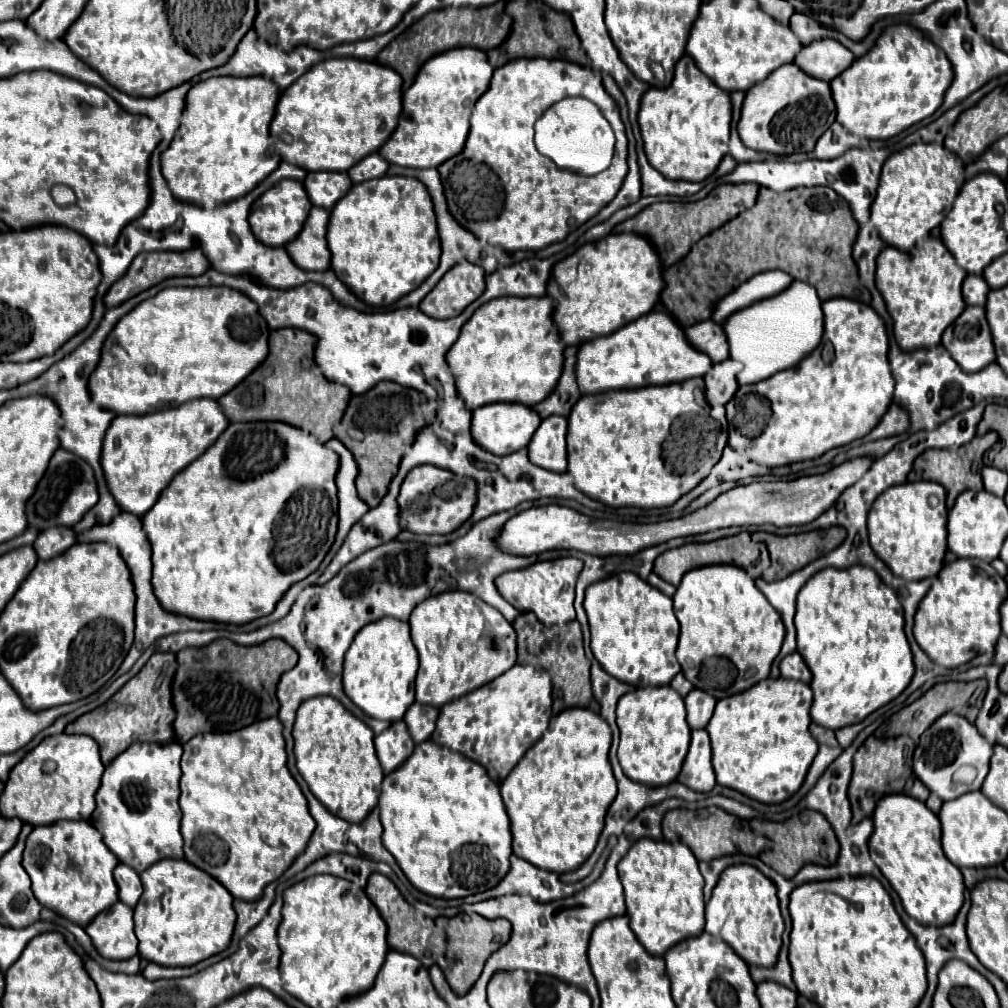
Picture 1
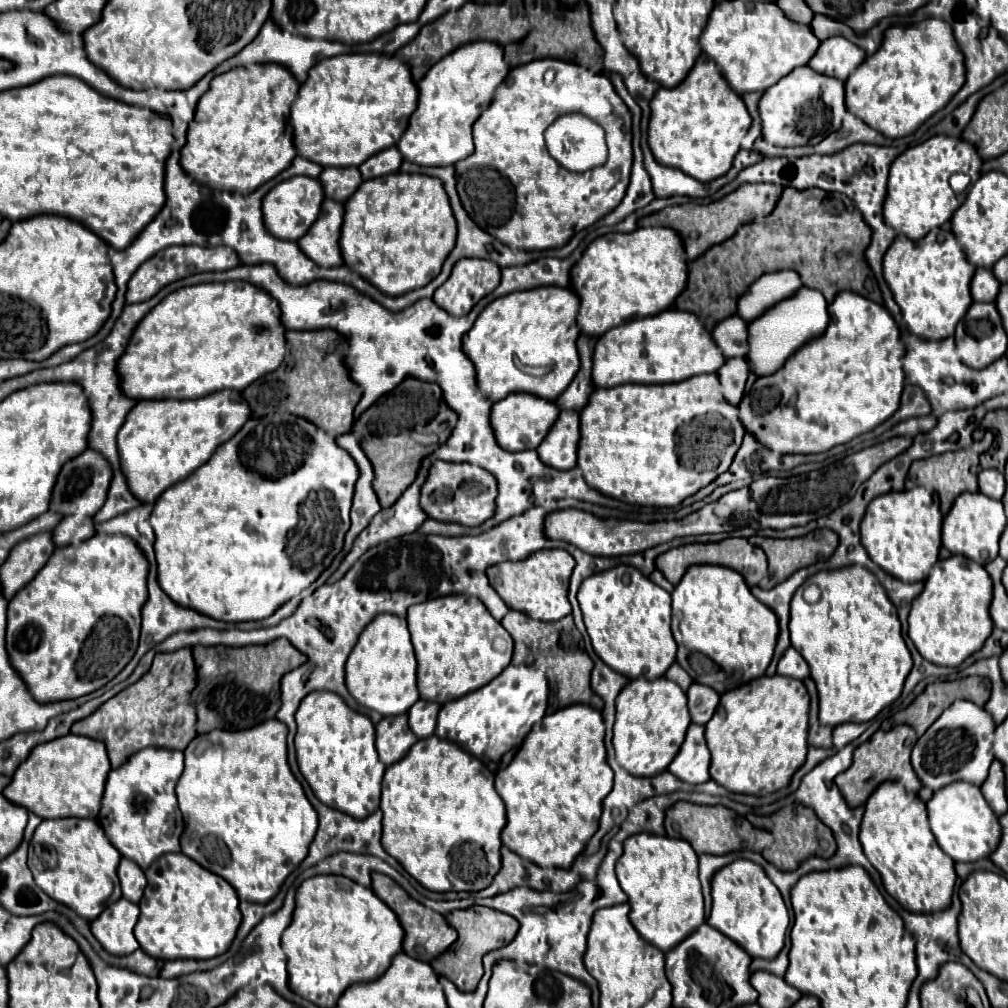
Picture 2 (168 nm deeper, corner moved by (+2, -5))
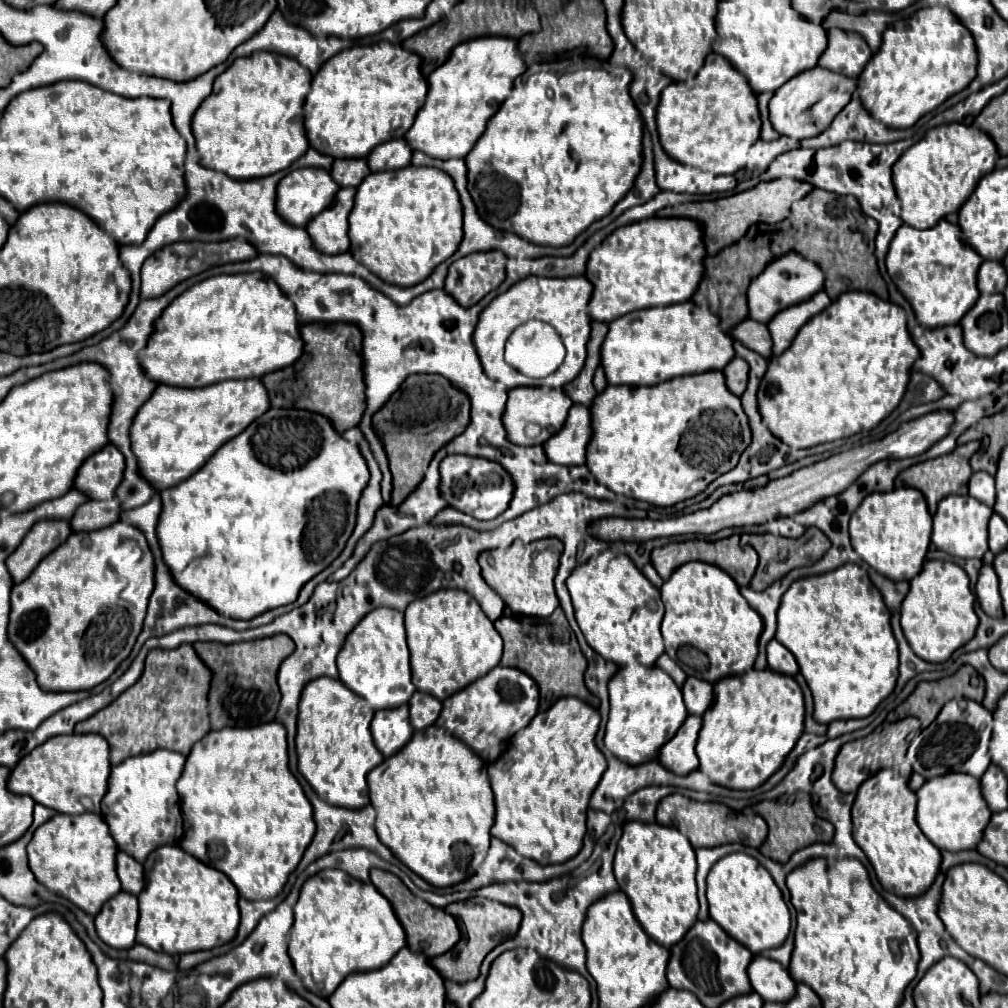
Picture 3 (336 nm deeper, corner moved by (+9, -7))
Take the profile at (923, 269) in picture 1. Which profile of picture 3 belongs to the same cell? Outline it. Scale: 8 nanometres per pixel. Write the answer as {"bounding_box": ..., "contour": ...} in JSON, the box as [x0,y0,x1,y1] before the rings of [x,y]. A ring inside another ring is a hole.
{"bounding_box":[886,220,982,328],"contour":[[[940,220],[934,228],[928,230],[914,230],[908,224],[900,226],[886,256],[890,278],[908,298],[918,322],[924,328],[958,324],[962,320],[962,316],[980,296],[976,286],[980,264],[982,256],[972,252],[970,244],[964,242],[958,224],[950,224],[948,220]]]}

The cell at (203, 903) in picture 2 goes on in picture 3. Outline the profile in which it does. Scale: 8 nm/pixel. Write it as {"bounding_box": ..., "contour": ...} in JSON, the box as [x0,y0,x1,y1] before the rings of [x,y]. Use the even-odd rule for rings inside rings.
{"bounding_box":[136,846,240,956],"contour":[[[180,846],[156,848],[144,862],[146,886],[140,892],[140,920],[136,942],[156,952],[180,956],[210,950],[230,942],[240,924],[238,890],[224,872],[218,872]]]}

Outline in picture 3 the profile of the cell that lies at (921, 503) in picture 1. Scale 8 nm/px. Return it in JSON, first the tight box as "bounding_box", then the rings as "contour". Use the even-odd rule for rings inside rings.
{"bounding_box":[850,488,932,580],"contour":[[[896,488],[892,492],[868,494],[850,520],[850,538],[856,554],[876,572],[890,580],[912,580],[924,562],[930,546],[932,516],[922,492],[916,488]]]}

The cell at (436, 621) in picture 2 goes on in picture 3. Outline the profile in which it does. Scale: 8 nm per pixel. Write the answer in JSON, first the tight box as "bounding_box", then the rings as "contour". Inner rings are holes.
{"bounding_box":[406,590,502,700],"contour":[[[438,590],[432,596],[418,598],[406,608],[406,634],[410,648],[412,682],[420,692],[432,694],[438,700],[450,698],[454,692],[466,688],[480,676],[486,676],[494,666],[498,666],[502,656],[502,638],[496,632],[490,618],[484,616],[480,604],[466,590]]]}

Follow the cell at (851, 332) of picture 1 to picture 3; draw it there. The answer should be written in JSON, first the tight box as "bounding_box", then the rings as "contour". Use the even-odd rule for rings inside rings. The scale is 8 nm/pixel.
{"bounding_box":[758,292,920,448],"contour":[[[846,292],[818,316],[812,316],[782,356],[770,358],[768,372],[764,374],[758,390],[764,424],[774,436],[792,448],[812,448],[854,436],[862,430],[872,430],[898,408],[918,356],[920,352],[908,332],[904,308],[878,298],[872,292]]]}

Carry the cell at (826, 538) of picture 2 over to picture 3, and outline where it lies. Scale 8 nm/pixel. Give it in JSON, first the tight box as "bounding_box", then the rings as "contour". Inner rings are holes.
{"bounding_box":[742,528,830,592],"contour":[[[808,528],[800,538],[794,538],[794,540],[784,538],[784,536],[774,536],[774,534],[742,534],[742,544],[754,546],[754,550],[760,556],[760,564],[756,568],[752,582],[750,582],[750,588],[758,590],[758,592],[766,590],[770,584],[780,580],[790,570],[818,562],[826,554],[826,550],[830,548],[830,540],[818,528]]]}

